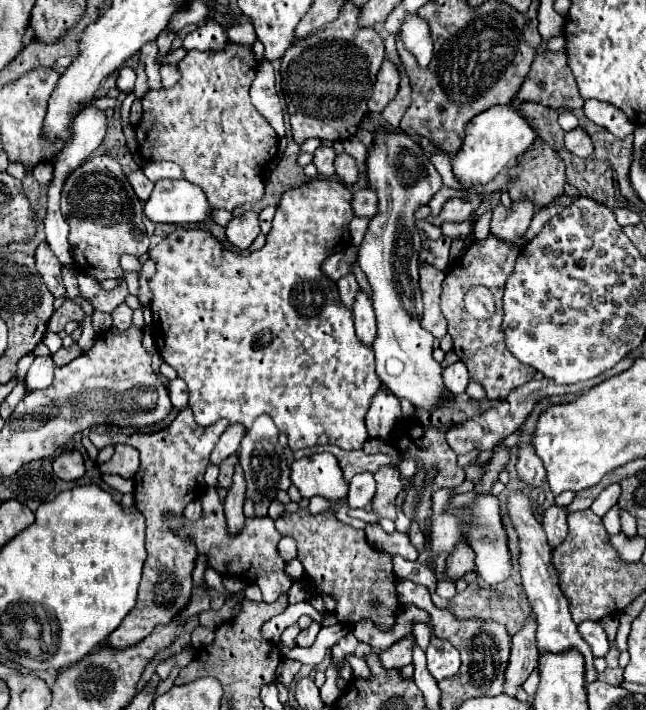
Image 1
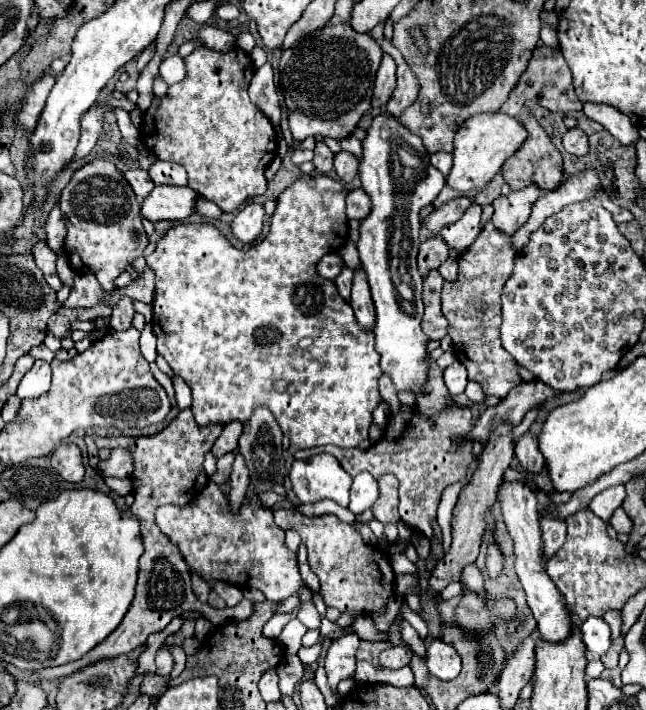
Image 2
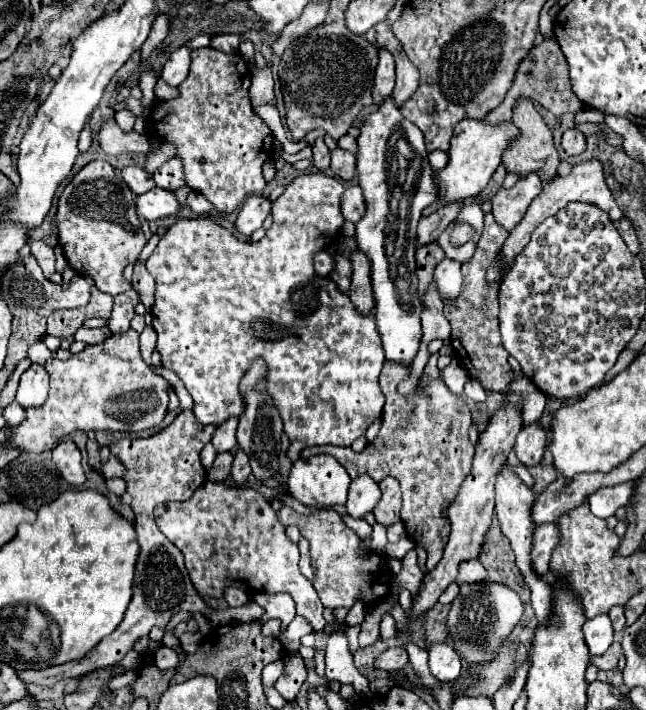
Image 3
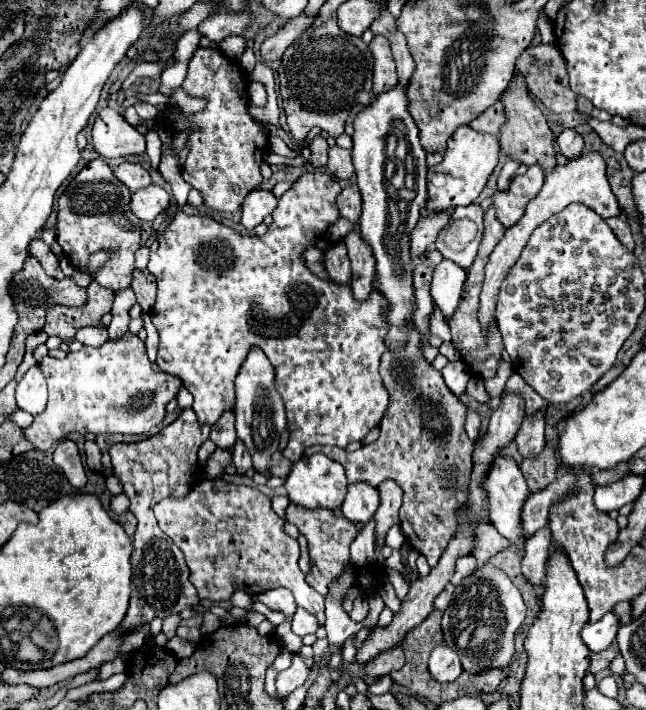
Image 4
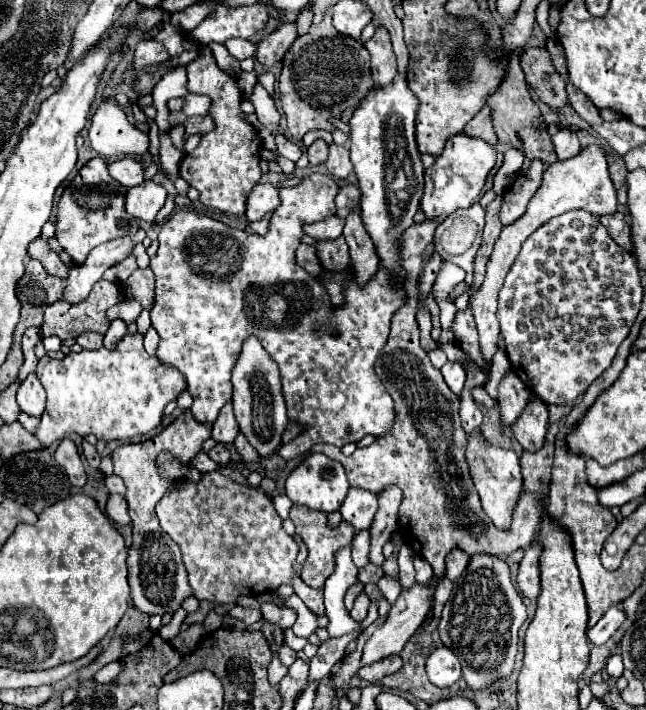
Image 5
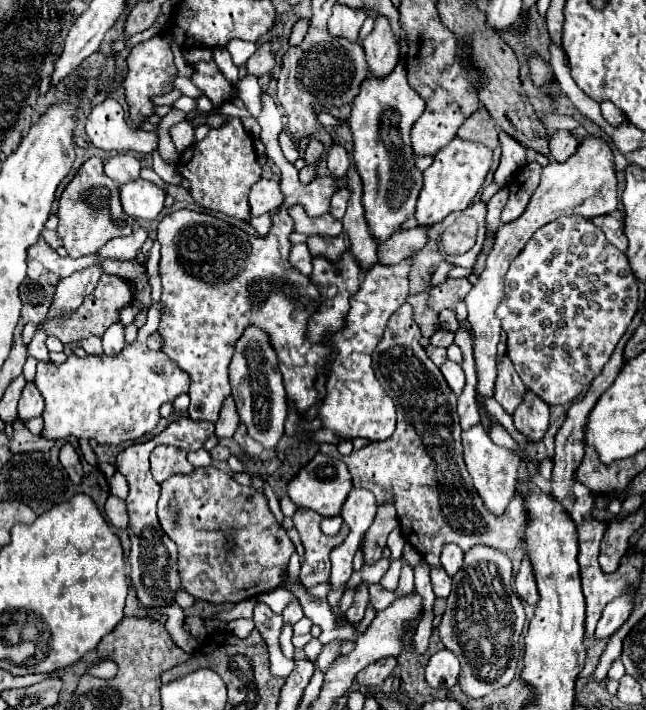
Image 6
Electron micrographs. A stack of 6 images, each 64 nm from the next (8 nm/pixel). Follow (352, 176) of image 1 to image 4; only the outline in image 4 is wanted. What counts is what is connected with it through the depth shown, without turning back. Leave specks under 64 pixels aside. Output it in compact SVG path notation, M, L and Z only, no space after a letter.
M340 146L330 148L330 160L328 160L326 166L340 180L348 180L348 178L354 176L354 164L352 164L350 150L344 150Z

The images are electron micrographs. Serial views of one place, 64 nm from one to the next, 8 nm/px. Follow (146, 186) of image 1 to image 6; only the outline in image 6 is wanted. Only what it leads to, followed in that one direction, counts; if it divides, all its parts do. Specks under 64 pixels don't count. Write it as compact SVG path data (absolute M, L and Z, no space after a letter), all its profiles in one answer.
M110 154L104 160L104 172L118 184L136 180L140 174L140 162L130 154Z

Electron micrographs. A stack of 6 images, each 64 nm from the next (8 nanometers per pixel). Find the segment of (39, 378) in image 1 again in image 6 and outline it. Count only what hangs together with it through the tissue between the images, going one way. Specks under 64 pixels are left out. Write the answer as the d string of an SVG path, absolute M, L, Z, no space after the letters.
M28 384L24 390L22 390L22 396L20 396L20 402L18 402L18 416L16 420L26 424L28 420L40 416L44 410L44 404L42 404L42 394L38 392L36 384Z

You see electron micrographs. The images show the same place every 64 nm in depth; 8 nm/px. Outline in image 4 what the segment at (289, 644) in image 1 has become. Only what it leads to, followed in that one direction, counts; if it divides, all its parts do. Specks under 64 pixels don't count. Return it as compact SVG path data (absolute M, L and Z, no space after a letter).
M298 606L292 618L292 632L298 634L298 636L306 636L306 634L314 634L318 628L320 628L318 620L305 609Z

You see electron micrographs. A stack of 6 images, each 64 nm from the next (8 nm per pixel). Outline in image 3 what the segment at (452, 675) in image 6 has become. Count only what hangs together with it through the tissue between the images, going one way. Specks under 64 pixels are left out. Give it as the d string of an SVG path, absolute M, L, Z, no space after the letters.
M448 644L430 646L430 672L440 682L454 682L462 672L462 660Z

